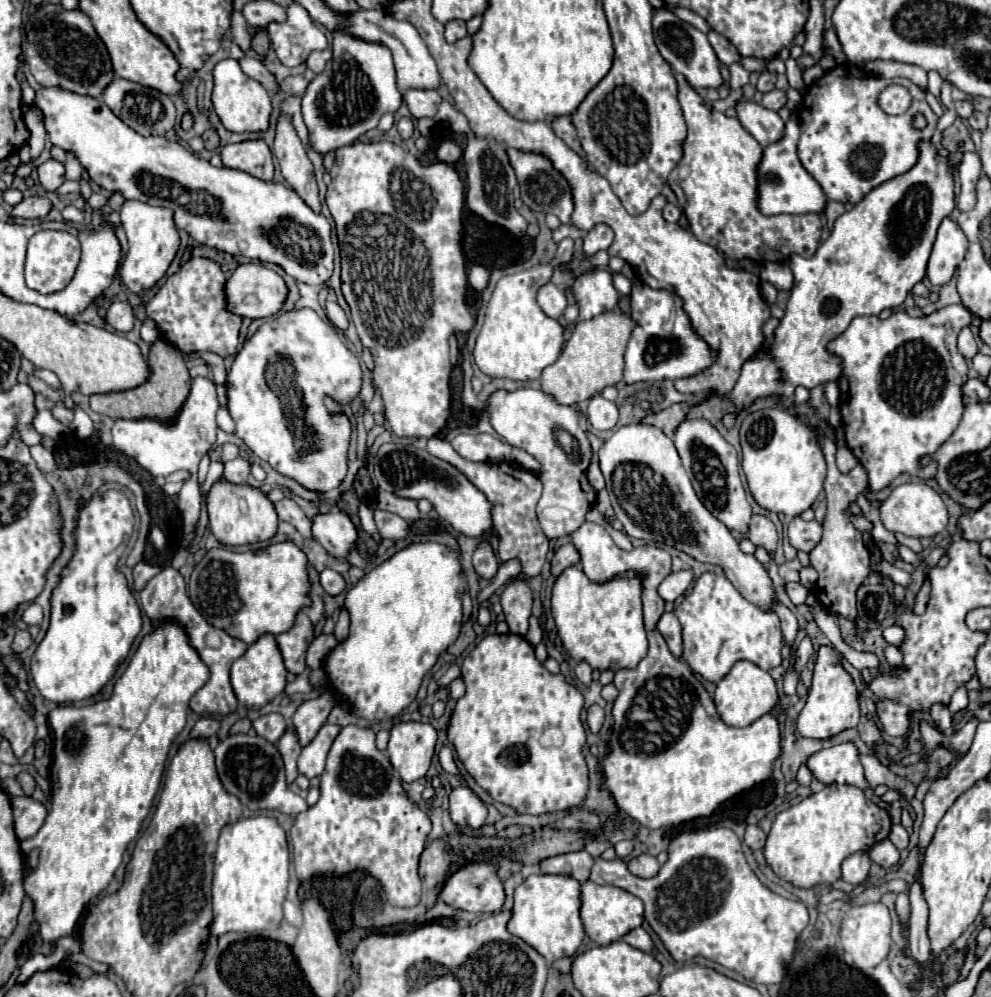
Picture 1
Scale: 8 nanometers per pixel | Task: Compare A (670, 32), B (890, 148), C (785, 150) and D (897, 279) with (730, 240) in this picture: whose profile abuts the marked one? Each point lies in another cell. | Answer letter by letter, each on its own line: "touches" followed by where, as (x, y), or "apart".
A: touches (686, 79)
B: apart
C: touches (774, 214)
D: touches (803, 256)

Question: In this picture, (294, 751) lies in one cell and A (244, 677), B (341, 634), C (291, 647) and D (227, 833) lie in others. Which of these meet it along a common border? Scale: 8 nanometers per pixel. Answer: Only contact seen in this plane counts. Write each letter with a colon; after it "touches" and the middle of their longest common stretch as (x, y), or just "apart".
A: apart
B: apart
C: apart
D: apart

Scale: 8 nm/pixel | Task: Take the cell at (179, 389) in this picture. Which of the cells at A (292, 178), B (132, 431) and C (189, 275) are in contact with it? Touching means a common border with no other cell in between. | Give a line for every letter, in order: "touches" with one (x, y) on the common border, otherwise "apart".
A: apart
B: touches (157, 416)
C: touches (173, 345)

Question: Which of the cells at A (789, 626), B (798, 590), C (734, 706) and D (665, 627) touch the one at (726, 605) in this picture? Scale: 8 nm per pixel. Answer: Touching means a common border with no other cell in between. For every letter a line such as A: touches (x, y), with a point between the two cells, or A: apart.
A: touches (780, 624)
B: apart
C: touches (741, 660)
D: touches (681, 632)

